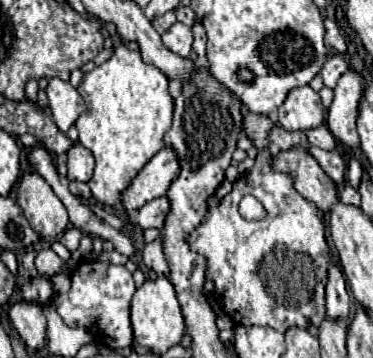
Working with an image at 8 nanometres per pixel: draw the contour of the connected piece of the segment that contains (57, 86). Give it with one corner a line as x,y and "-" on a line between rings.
51,78
45,92
49,96
49,110
57,128
67,132
85,112
85,100
69,82
63,82
61,78

